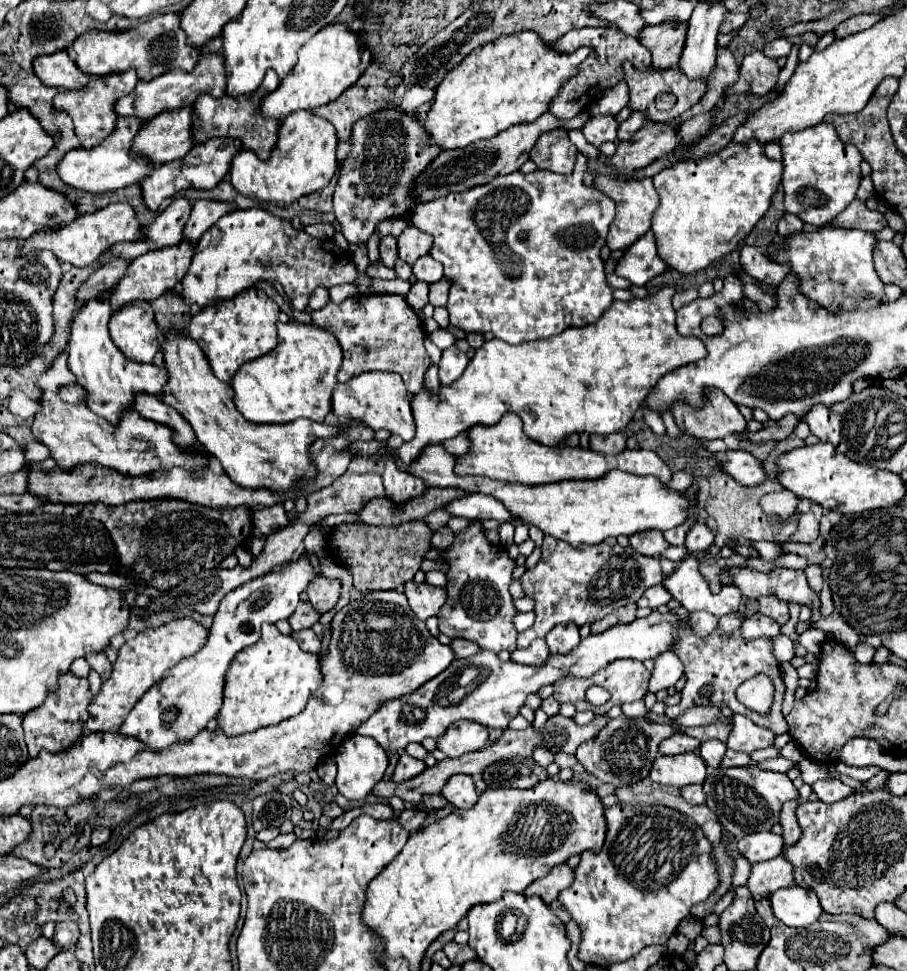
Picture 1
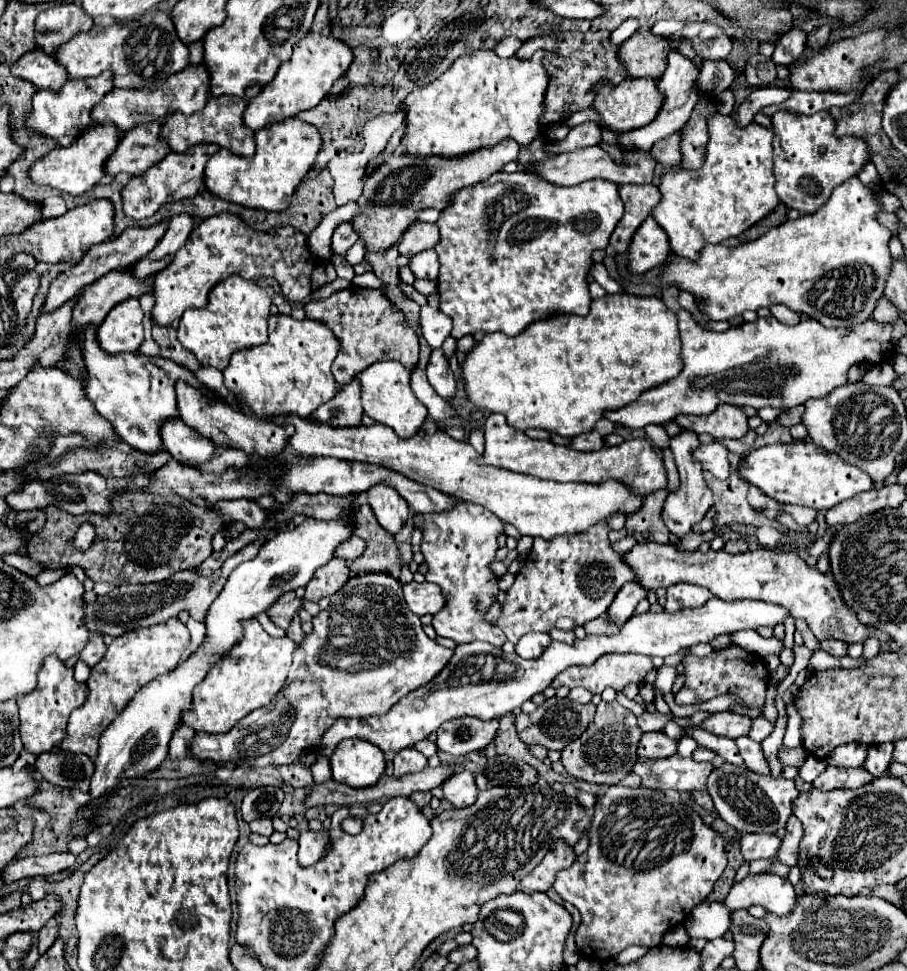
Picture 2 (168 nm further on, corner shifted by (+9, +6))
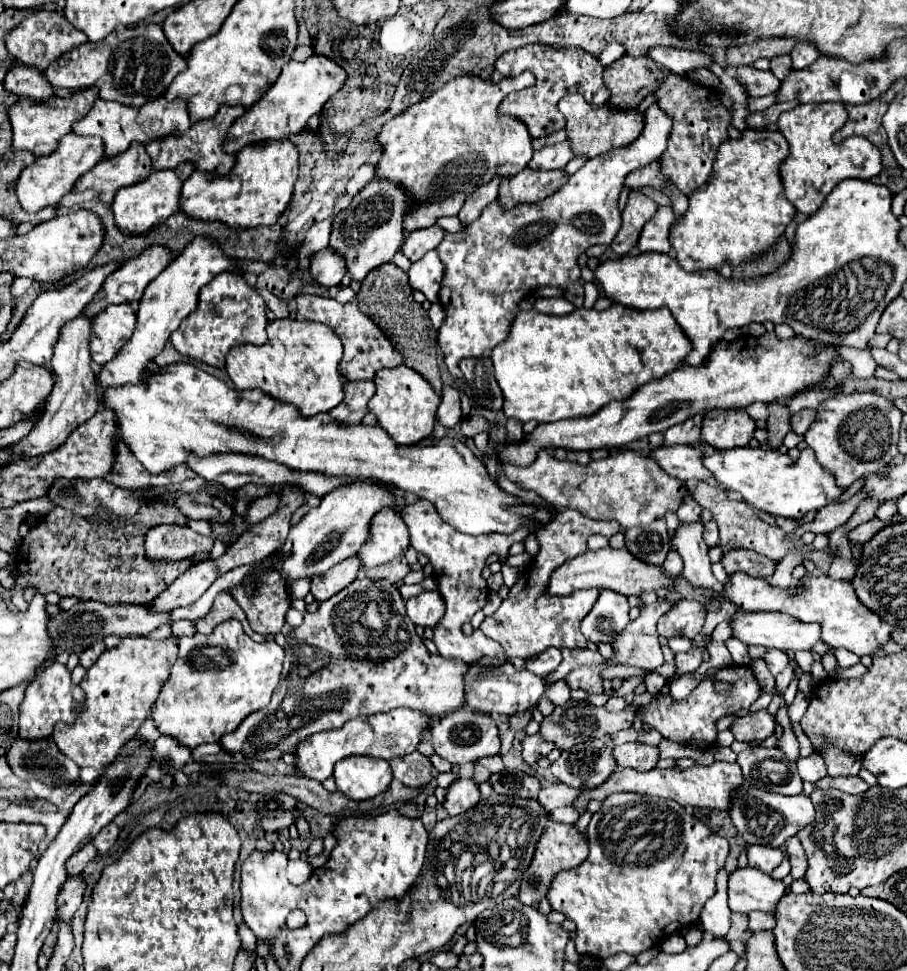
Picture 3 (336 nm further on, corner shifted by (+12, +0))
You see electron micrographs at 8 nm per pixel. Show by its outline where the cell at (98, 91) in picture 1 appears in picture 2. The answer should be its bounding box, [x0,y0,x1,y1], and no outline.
[26,73,112,147]

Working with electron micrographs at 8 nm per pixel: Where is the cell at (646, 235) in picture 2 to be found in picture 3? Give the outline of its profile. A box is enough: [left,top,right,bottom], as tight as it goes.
[637,207,675,253]

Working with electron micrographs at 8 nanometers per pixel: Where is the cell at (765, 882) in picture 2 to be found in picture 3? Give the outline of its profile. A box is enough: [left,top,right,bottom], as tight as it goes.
[729,867,785,913]

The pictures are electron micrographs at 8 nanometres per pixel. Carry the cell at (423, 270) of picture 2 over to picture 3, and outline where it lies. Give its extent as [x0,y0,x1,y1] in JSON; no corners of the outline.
[407,251,443,301]

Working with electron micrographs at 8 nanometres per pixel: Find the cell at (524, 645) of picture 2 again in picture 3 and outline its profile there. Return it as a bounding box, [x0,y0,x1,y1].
[525,647,561,675]

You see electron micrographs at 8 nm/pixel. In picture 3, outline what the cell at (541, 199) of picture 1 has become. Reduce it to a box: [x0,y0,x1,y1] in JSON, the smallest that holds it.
[437,103,673,381]

